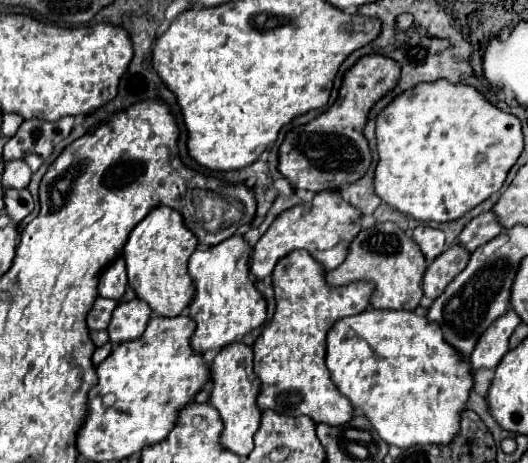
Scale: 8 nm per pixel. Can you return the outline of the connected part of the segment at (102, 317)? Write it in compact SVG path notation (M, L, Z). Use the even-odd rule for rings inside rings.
M98 298L98 300L94 302L90 314L88 314L88 328L90 328L90 330L106 330L116 306L118 306L118 302L114 302L114 300Z

